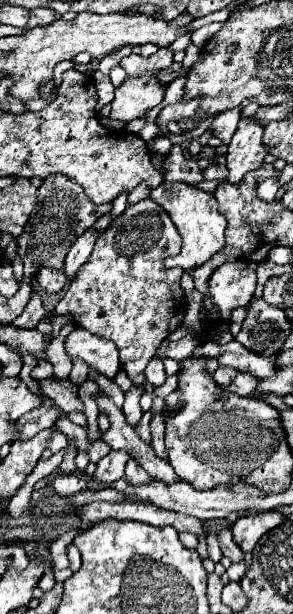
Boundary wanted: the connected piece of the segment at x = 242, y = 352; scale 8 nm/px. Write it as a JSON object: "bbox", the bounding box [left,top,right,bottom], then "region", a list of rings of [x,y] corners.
{"bbox":[218,340,276,378],"region":[[[236,340],[220,346],[220,354],[218,354],[220,366],[232,366],[238,372],[252,374],[254,378],[268,378],[270,374],[274,374],[276,372],[274,362],[276,362],[276,356],[268,358],[268,356],[254,354],[246,350],[242,344],[238,344]]]}

